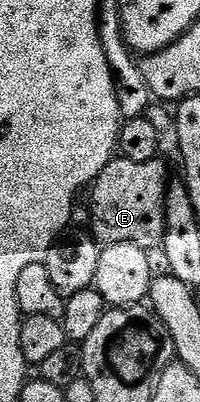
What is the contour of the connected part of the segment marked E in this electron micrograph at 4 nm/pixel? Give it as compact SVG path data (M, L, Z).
M122 157L112 159L105 169L101 169L99 176L91 187L92 191L92 221L89 226L90 234L103 247L118 243L132 243L144 249L158 248L165 233L165 197L169 186L167 167L162 158L153 161L129 161Z

